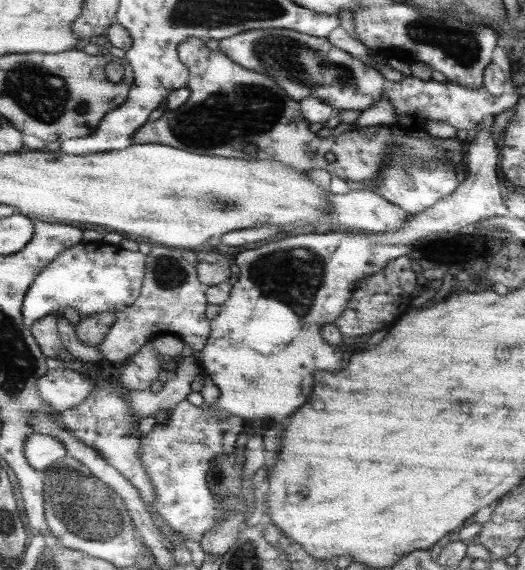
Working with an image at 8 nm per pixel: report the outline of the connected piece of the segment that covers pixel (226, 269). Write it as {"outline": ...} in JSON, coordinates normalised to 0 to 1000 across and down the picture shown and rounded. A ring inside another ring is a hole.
{"outline":[[[377,442],[373,467],[377,488],[387,495],[392,505],[415,502],[434,491],[446,491],[450,474],[446,461],[438,460],[430,449],[415,442]]]}

